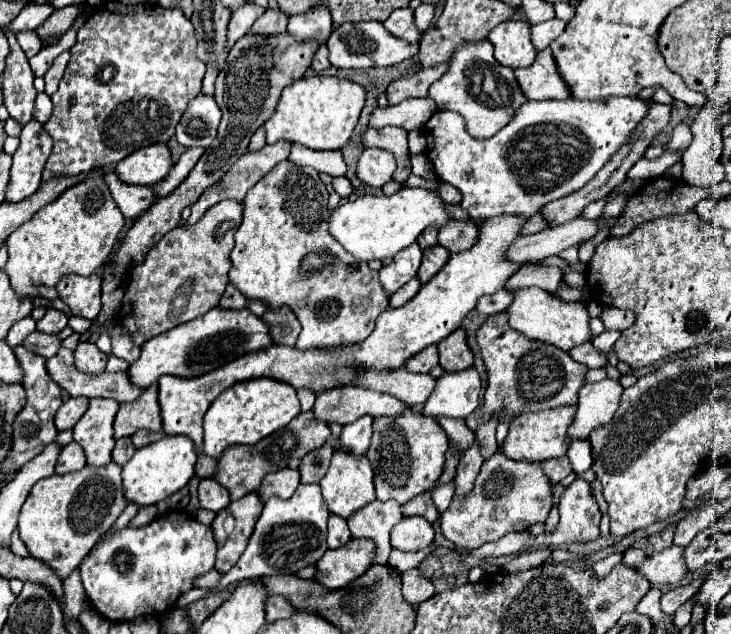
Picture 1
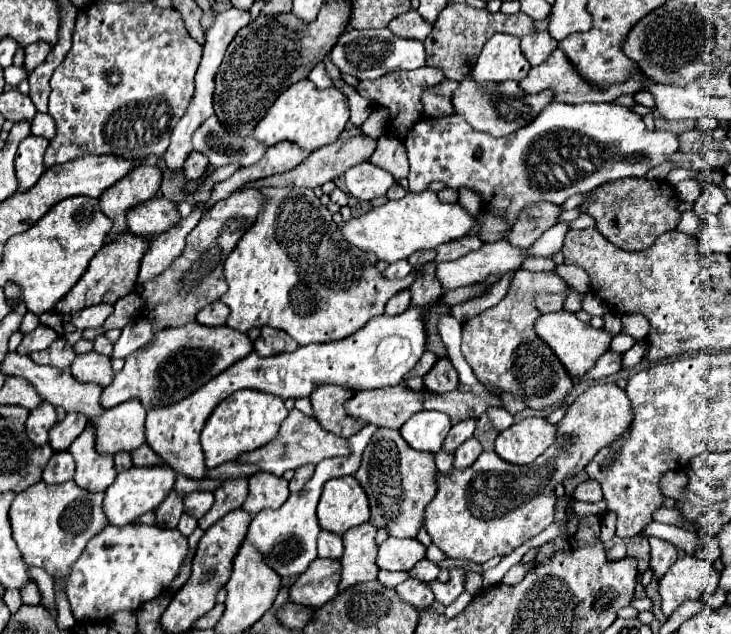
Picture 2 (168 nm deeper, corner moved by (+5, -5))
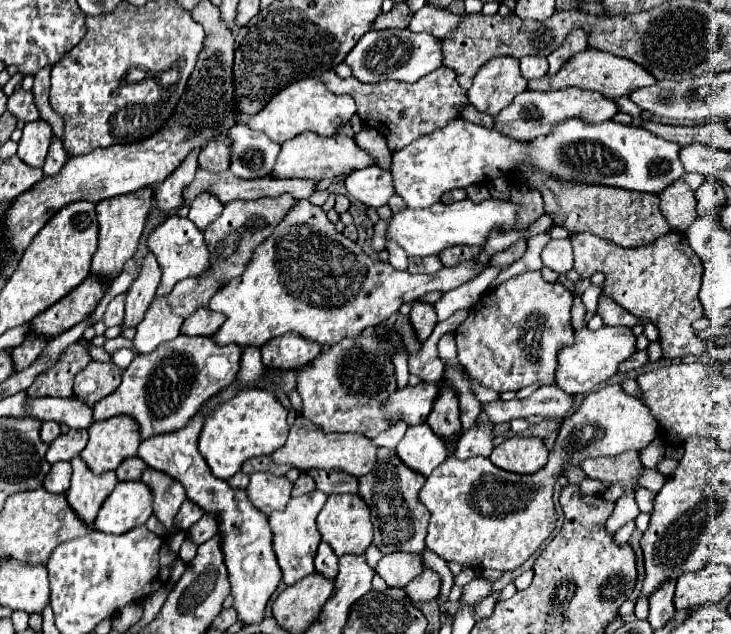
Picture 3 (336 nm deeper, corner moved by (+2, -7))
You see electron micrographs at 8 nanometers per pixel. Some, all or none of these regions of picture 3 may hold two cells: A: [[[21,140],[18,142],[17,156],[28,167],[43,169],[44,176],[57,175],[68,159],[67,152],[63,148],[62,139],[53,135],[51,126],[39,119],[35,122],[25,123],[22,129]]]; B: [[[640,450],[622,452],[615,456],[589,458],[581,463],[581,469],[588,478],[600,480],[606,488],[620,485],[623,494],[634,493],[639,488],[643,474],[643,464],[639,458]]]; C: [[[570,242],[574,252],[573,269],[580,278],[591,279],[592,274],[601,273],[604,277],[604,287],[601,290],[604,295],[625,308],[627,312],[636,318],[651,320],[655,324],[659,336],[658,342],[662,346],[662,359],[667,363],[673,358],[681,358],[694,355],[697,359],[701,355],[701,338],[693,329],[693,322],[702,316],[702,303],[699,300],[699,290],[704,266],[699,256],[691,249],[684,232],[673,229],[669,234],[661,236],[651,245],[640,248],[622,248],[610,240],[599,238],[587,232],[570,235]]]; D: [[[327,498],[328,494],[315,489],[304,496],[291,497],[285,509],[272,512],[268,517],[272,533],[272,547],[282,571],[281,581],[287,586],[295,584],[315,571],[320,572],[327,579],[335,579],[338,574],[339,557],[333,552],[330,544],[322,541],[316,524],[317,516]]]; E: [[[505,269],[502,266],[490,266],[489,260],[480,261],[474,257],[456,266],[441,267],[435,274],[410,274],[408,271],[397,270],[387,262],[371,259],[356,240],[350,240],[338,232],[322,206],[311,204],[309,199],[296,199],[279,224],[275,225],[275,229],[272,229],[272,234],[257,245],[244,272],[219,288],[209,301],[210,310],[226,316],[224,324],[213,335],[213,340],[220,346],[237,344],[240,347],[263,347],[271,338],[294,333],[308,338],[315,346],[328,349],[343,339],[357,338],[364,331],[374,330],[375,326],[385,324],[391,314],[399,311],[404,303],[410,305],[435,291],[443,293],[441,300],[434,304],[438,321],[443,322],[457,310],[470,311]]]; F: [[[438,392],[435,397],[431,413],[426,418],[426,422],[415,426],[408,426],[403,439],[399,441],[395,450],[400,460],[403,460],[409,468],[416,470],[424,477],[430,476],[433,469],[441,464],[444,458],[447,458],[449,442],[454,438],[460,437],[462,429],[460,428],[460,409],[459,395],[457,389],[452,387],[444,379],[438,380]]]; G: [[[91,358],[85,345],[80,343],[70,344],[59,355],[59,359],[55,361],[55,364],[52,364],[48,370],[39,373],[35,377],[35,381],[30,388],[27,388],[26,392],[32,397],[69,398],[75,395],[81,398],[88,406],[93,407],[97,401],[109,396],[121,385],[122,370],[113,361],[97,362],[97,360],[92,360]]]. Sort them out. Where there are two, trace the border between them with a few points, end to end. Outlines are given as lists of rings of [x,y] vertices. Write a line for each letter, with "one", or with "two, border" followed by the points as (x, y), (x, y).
A: two, border (52, 134), (47, 151), (42, 168)
B: one
C: one
D: two, border (321, 540), (318, 543), (313, 561), (313, 567), (316, 570)
E: two, border (490, 267), (466, 284), (463, 283), (459, 287), (443, 293)
F: two, border (425, 422), (436, 433), (448, 442)
G: two, border (91, 359), (73, 378), (72, 392), (74, 394)

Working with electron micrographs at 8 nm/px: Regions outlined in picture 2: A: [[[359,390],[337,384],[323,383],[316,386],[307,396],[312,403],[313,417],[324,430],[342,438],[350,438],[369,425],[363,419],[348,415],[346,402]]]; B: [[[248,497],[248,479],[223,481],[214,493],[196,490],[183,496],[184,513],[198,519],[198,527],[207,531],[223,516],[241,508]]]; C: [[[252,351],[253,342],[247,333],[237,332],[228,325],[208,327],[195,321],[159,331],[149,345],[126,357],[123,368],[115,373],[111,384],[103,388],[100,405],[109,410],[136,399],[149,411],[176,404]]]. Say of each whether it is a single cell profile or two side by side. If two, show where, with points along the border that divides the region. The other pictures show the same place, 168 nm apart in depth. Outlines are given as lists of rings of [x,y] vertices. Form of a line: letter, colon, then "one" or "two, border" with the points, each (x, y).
A: one
B: two, border (214, 493), (213, 502), (210, 507), (198, 519)
C: one

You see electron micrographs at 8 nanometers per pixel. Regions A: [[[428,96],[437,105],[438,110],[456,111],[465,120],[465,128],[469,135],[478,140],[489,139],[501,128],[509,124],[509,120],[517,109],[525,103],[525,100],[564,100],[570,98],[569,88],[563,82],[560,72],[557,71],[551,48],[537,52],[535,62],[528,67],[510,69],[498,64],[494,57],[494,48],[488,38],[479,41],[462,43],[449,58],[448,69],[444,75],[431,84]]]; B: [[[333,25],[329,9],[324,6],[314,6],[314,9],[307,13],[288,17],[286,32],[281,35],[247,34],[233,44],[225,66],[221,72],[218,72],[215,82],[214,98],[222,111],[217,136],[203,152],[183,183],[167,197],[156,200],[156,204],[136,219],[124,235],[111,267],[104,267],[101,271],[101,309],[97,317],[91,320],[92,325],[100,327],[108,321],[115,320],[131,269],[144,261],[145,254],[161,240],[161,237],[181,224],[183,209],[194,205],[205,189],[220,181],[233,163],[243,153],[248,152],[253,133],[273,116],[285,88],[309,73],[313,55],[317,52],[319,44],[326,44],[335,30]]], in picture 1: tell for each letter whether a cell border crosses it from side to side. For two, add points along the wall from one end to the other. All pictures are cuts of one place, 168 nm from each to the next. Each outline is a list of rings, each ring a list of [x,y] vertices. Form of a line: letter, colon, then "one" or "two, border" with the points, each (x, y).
A: two, border (514, 70), (513, 76), (526, 99)
B: two, border (286, 32), (297, 41), (316, 40), (319, 43)

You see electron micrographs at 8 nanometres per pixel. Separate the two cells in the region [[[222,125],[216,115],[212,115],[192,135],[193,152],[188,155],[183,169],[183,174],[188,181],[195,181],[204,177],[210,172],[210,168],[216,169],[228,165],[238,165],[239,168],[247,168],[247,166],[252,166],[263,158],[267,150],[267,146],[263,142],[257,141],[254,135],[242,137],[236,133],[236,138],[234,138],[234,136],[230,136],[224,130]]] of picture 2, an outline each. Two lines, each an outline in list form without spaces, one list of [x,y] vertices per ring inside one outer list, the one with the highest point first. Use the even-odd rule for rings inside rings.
[[[212,115],[192,135],[193,151],[208,157],[211,168],[228,165],[247,168],[263,158],[267,150],[263,142],[257,141],[254,135],[242,137],[236,133],[234,138],[222,125],[216,115]]]
[[[193,151],[188,155],[188,159],[184,164],[183,174],[188,181],[195,181],[207,175],[210,168],[209,158],[204,157],[204,154],[200,152]]]

